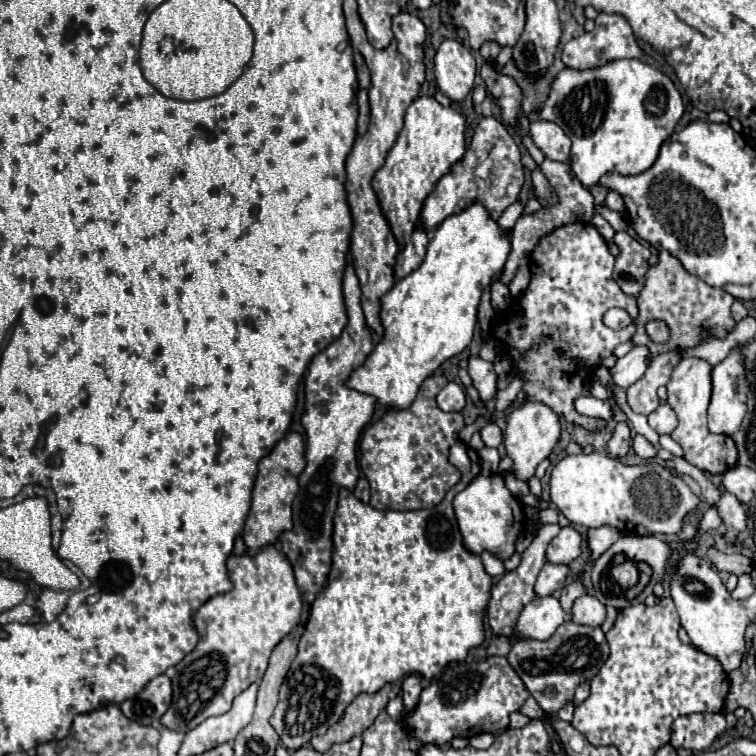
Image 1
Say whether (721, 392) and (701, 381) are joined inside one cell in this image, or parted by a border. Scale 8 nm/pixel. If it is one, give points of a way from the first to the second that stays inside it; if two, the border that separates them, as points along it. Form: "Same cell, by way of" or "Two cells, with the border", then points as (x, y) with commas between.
Two cells, with the border (713, 366), (712, 394), (711, 400), (709, 400), (709, 407), (707, 410), (707, 426), (713, 434), (724, 434), (727, 436), (731, 436)

